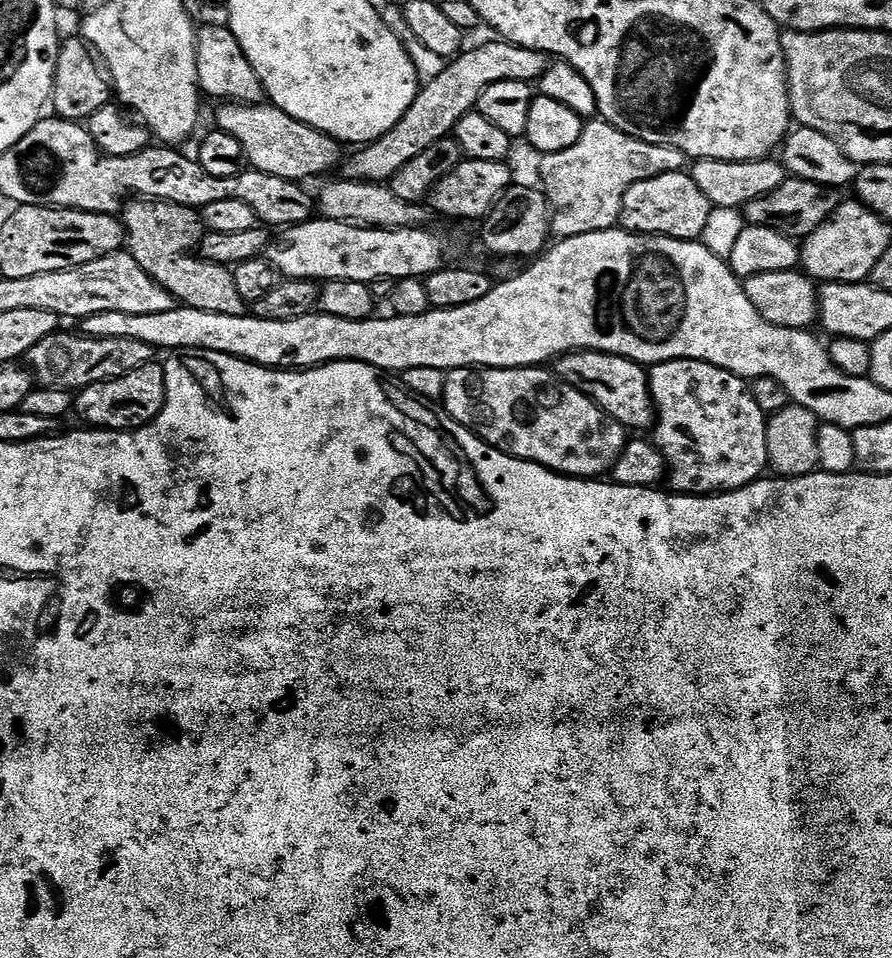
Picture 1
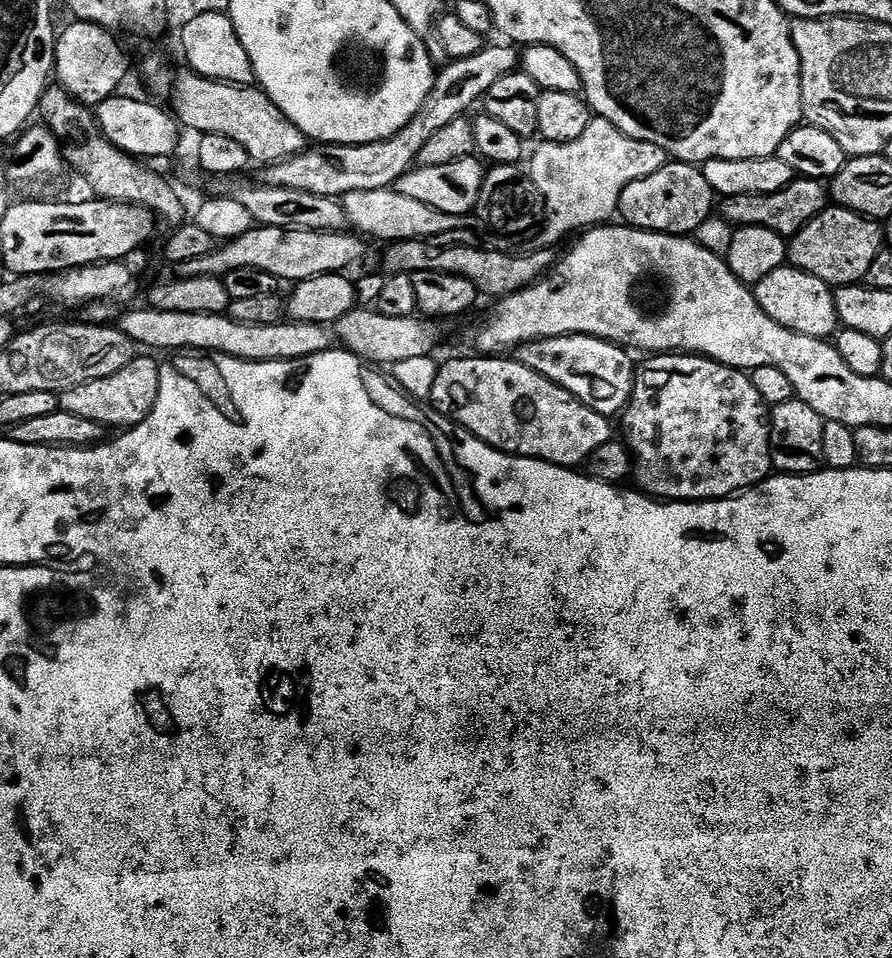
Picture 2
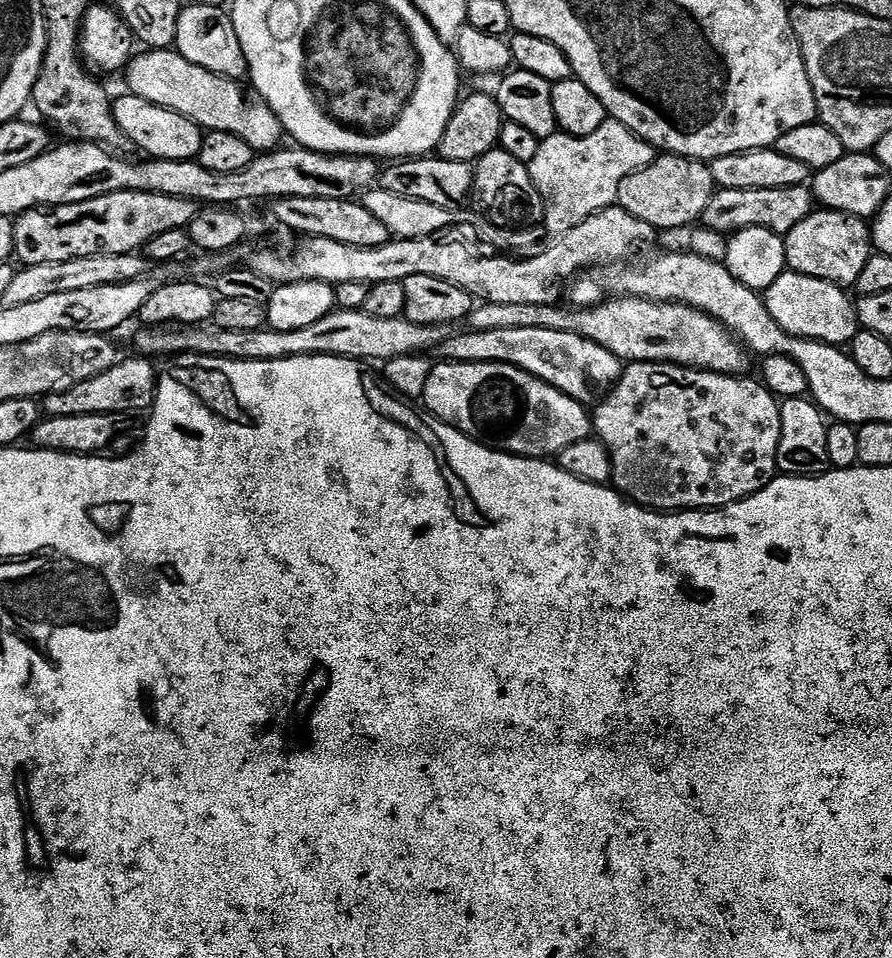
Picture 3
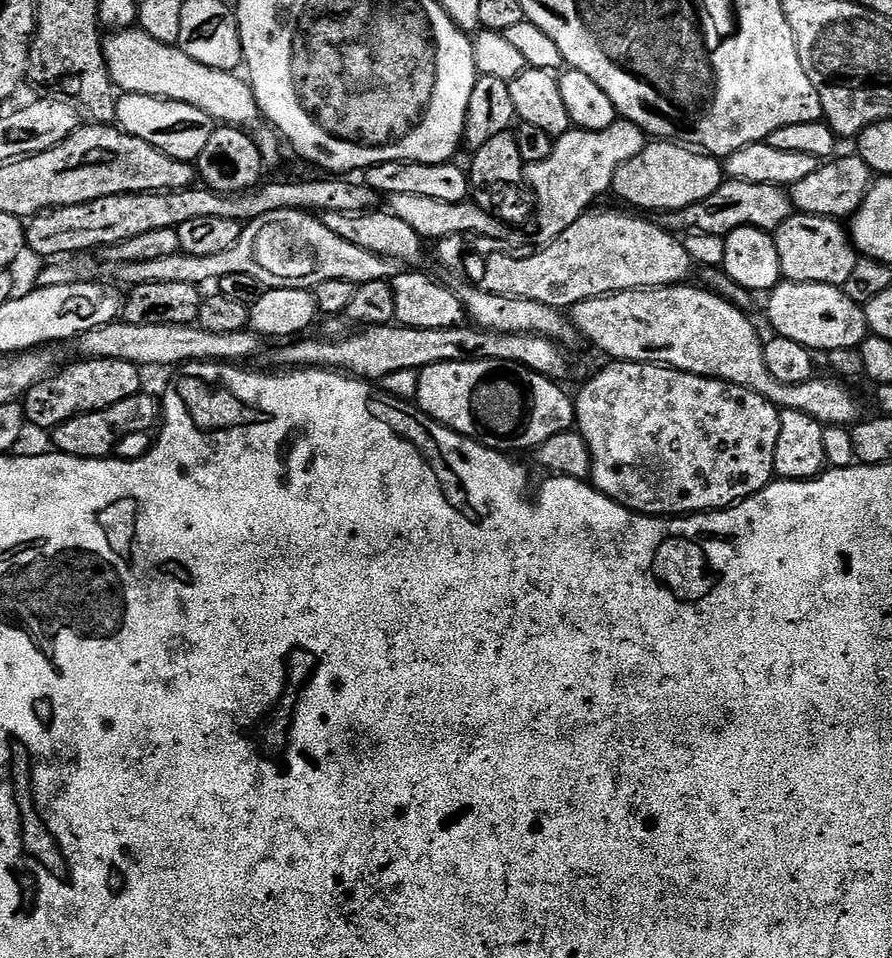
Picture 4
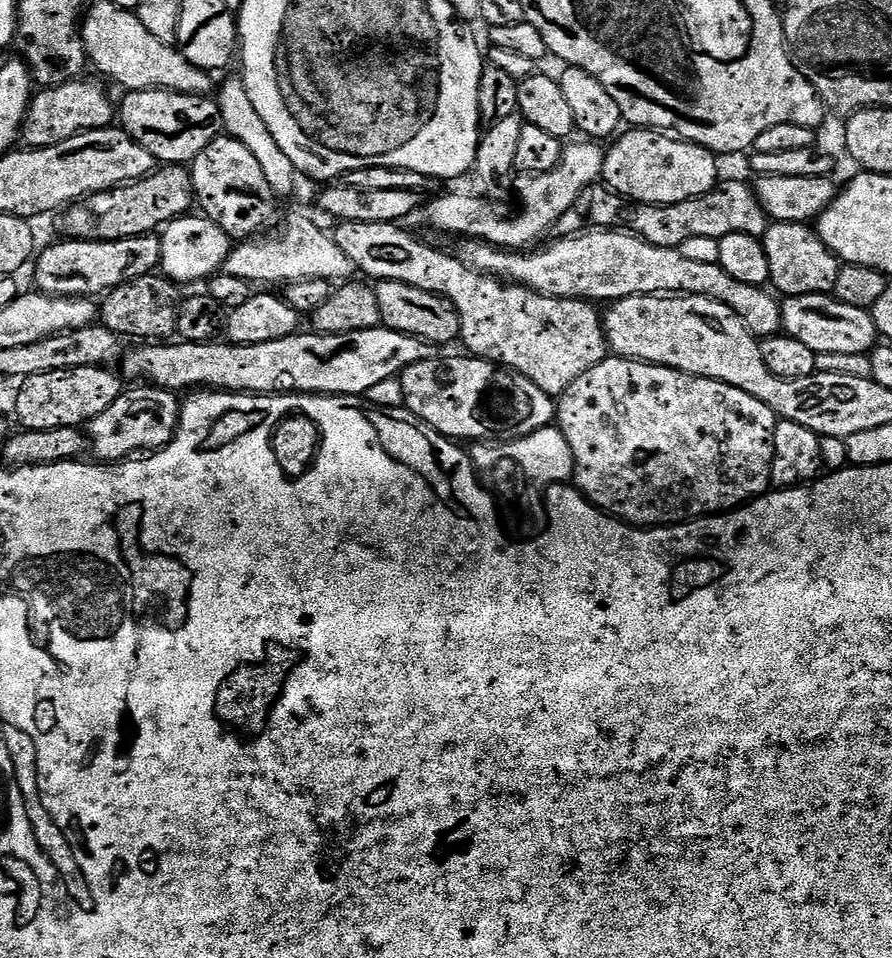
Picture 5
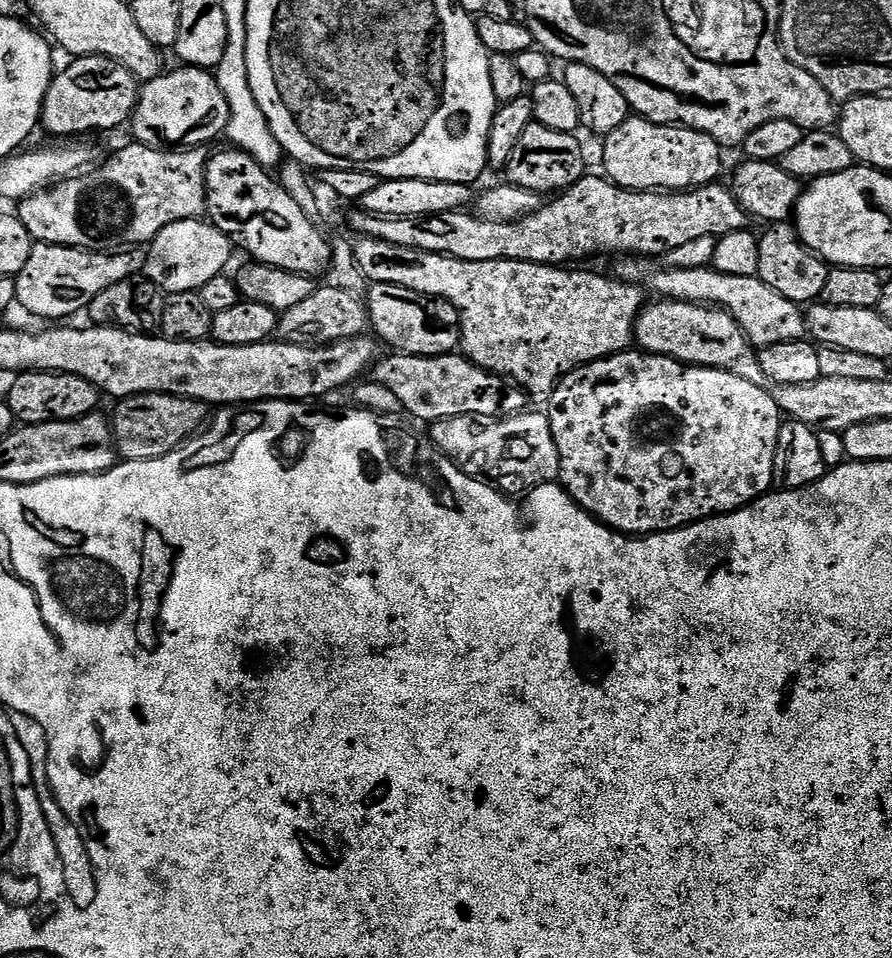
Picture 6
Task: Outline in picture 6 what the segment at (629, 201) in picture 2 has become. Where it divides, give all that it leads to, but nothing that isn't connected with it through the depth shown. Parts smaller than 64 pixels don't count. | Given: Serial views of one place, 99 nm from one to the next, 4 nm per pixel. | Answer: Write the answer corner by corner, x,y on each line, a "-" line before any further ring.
633,115
618,130
603,137
604,169
603,175
620,188
629,188
635,192
655,192
657,190
687,190
700,188
721,179
720,152
722,145
714,138
702,134
693,128
681,128
675,124
655,124
642,116

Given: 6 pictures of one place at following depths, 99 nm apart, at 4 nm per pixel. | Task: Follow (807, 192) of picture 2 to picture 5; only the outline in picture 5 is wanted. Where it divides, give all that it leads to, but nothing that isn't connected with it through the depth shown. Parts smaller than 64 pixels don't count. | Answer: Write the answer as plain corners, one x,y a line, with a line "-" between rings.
740,180
717,183
706,194
673,204
636,204
628,216
627,227
646,242
663,248
680,248
689,238
721,240
726,234
750,234
763,237
770,223
768,214
756,197
755,187

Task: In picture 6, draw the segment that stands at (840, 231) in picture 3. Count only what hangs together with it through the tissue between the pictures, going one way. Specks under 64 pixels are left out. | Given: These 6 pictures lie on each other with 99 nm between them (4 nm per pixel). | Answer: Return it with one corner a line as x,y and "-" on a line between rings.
772,222
763,233
759,233
758,239
758,270
756,275
770,290
778,290
782,298
790,298
790,302
801,306
811,305
819,301
826,290
826,278
828,277
829,263
821,260
815,252
811,252
800,240
796,233
795,223

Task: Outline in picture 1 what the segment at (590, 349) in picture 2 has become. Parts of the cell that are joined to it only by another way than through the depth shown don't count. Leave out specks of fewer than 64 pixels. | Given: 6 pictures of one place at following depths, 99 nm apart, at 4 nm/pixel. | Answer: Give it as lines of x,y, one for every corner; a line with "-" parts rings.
565,352
555,361
554,375
562,383
582,390
582,394
589,396
603,412
613,416
626,430
640,434
643,428
653,427
652,391
648,385
645,365
605,352

